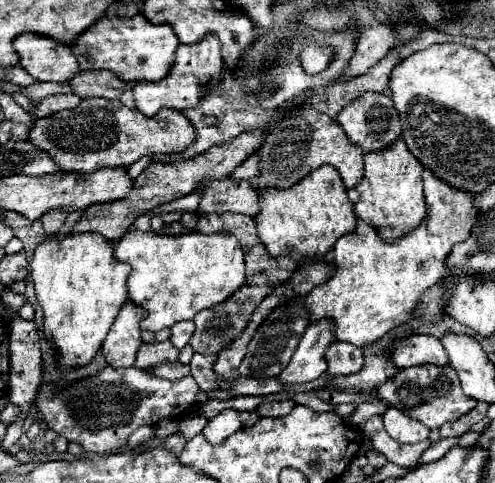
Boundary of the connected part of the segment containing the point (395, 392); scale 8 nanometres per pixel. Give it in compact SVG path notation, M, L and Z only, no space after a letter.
M416 366L416 368L402 368L400 374L388 378L380 390L376 390L380 400L396 406L404 414L420 420L428 428L440 428L444 422L458 420L466 412L476 406L474 398L464 396L460 388L458 374L450 366Z

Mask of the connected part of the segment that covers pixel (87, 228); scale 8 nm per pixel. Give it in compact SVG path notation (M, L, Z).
M248 130L248 134L240 134L240 138L234 138L234 142L228 142L224 146L212 146L208 154L200 154L200 158L184 162L150 162L144 172L134 180L134 188L124 200L108 202L108 206L88 206L88 210L84 210L80 222L72 228L72 232L98 232L108 240L118 240L132 226L138 214L144 214L160 204L172 202L180 196L194 192L204 180L216 180L232 174L232 170L240 166L240 162L244 162L252 152L260 148L264 134L268 134L268 130Z

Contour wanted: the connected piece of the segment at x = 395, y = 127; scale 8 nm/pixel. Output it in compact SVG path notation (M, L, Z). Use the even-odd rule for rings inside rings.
M368 92L368 94L364 94L364 98L356 98L356 102L348 102L348 106L344 106L344 110L340 110L340 116L336 116L336 120L344 128L348 140L358 144L364 152L382 150L400 136L400 120L392 106L392 98L382 92L380 94Z

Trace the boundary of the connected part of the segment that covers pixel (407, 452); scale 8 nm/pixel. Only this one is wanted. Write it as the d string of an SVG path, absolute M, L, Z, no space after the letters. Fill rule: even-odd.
M376 430L372 434L364 432L364 438L388 458L388 462L394 462L398 466L414 466L420 458L420 454L430 446L430 440L424 440L414 446L400 446L396 440L392 440L384 430Z

